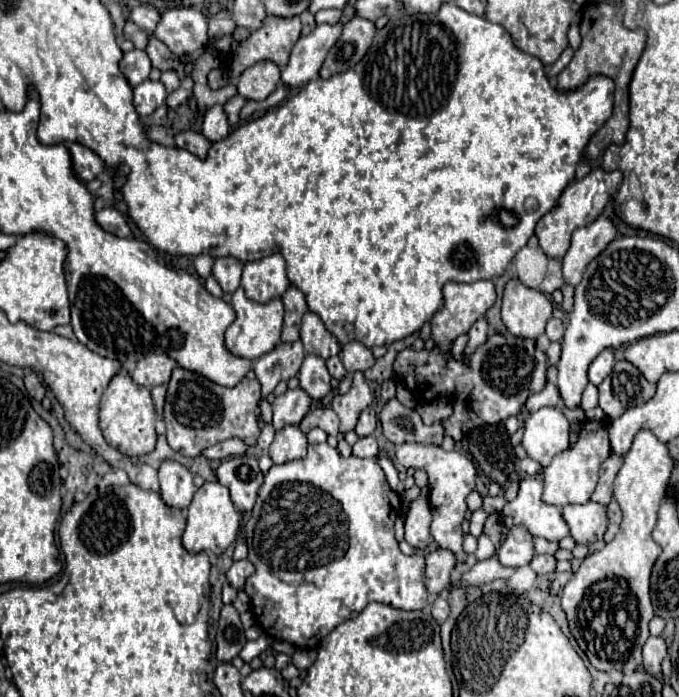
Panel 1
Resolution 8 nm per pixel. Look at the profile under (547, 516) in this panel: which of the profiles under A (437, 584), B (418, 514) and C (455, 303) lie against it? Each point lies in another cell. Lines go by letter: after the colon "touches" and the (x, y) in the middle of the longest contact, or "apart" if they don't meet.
A: apart
B: apart
C: apart

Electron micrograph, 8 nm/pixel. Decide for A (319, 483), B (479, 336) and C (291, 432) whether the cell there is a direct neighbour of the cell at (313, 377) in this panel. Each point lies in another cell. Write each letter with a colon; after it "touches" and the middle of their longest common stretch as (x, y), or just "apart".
A: apart
B: apart
C: apart

